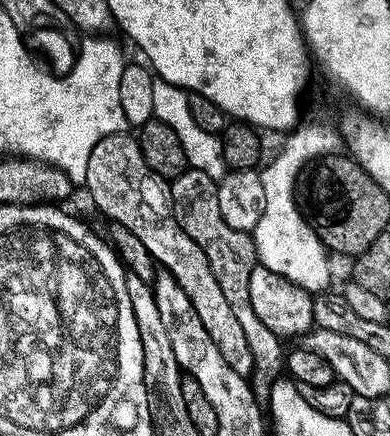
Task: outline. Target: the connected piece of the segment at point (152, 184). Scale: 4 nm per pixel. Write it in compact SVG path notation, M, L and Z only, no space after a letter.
M125 131L106 135L106 139L98 139L94 151L90 151L90 163L86 163L83 188L88 189L93 203L108 216L108 221L122 224L132 231L151 250L155 260L176 280L178 287L182 287L182 291L190 295L190 303L194 303L194 311L198 311L202 327L206 327L210 339L214 339L214 347L218 347L228 366L241 375L251 374L252 356L250 343L246 343L246 334L242 332L238 319L234 319L234 311L230 311L230 303L226 303L226 295L222 295L222 287L218 287L218 279L214 279L214 271L210 269L202 247L196 248L188 240L186 231L178 227L165 178L152 172L143 158L139 140L130 134L131 132Z

